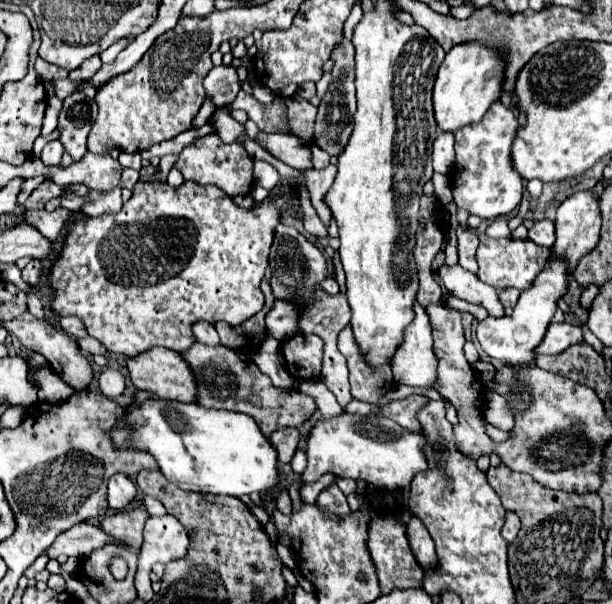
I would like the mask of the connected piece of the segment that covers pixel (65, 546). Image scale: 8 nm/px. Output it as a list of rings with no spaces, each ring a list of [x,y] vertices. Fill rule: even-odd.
[[[78,523],[60,533],[56,541],[46,549],[46,553],[50,559],[56,559],[60,553],[70,557],[86,557],[92,549],[98,549],[106,541],[110,541],[110,537],[104,535],[96,525]]]

